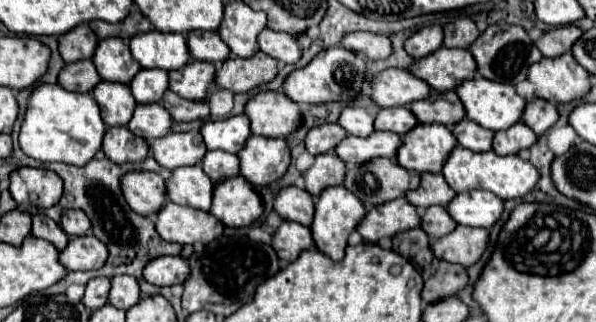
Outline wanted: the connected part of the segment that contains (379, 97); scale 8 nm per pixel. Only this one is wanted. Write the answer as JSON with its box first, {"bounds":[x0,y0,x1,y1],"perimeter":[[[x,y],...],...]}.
{"bounds":[370,69,430,107],"perimeter":[[[384,69],[372,77],[370,85],[370,99],[378,107],[404,107],[430,93],[430,87],[424,81],[412,77],[404,69]]]}

